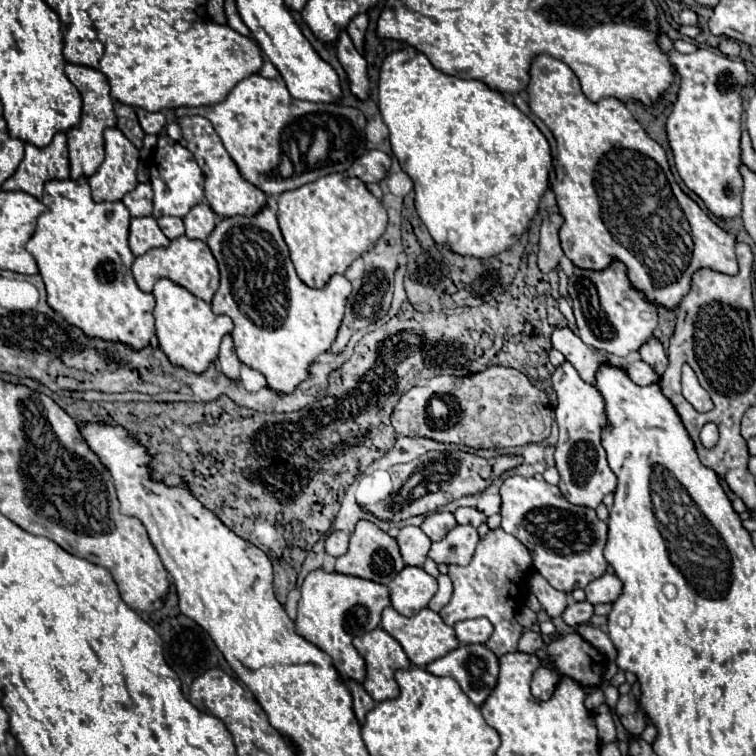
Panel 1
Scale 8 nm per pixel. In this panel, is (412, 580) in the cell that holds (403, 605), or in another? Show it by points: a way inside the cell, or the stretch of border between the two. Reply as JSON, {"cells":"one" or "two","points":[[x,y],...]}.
{"cells":"one","points":[[408,599]]}

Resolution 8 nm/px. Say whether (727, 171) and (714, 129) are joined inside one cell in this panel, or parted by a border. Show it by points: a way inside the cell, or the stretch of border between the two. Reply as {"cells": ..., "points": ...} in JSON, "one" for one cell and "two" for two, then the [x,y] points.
{"cells":"one","points":[[730,163]]}

